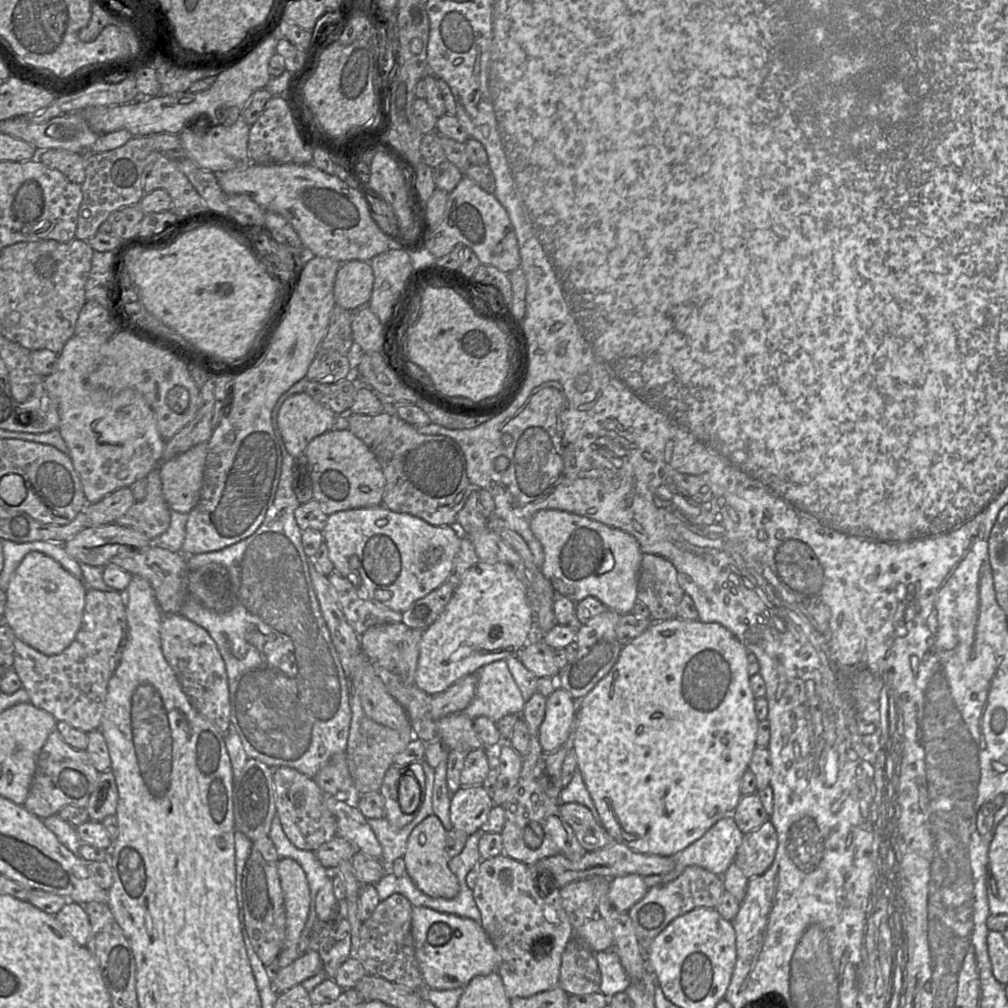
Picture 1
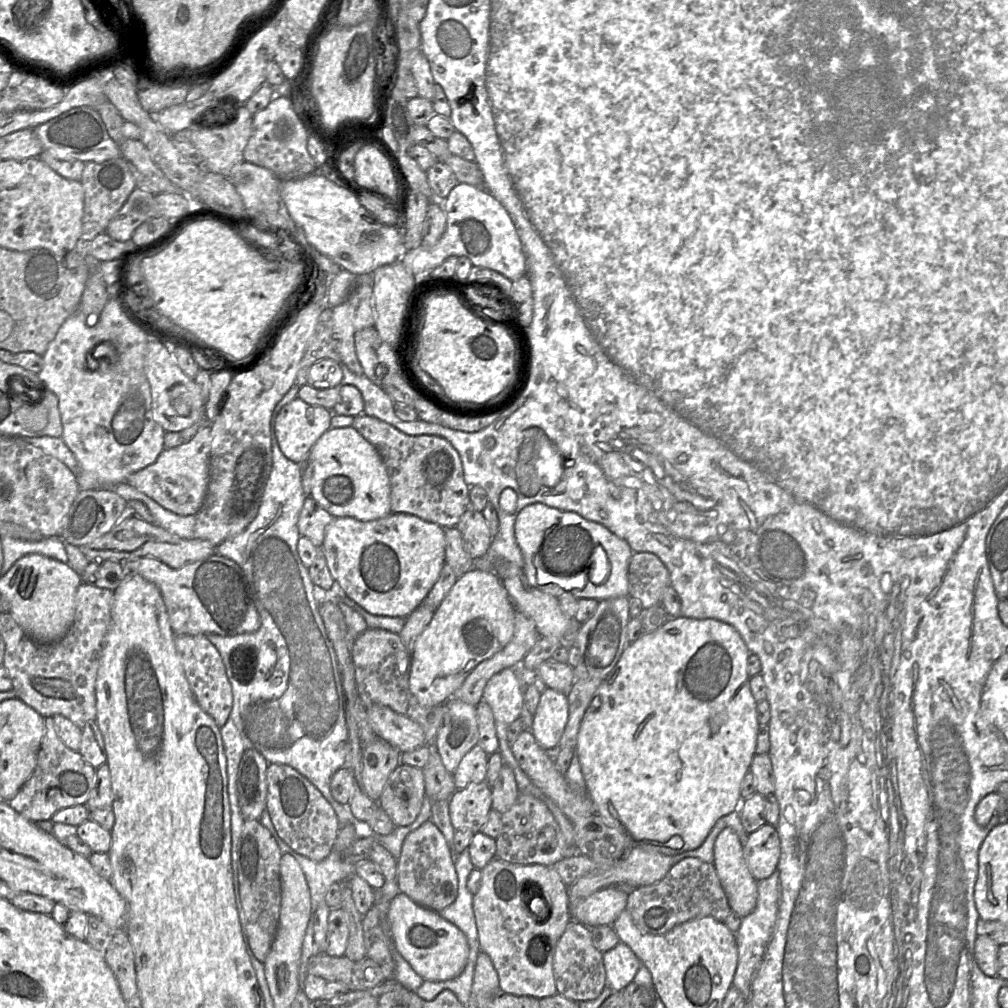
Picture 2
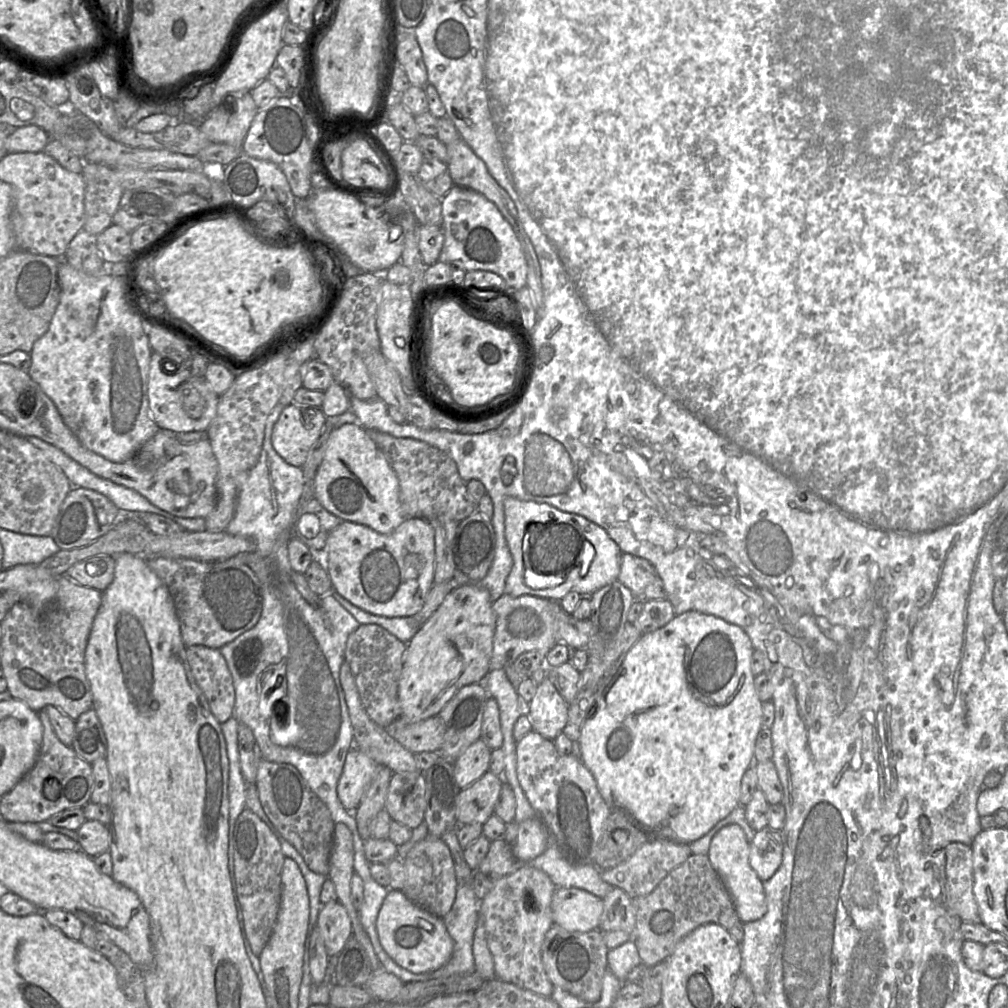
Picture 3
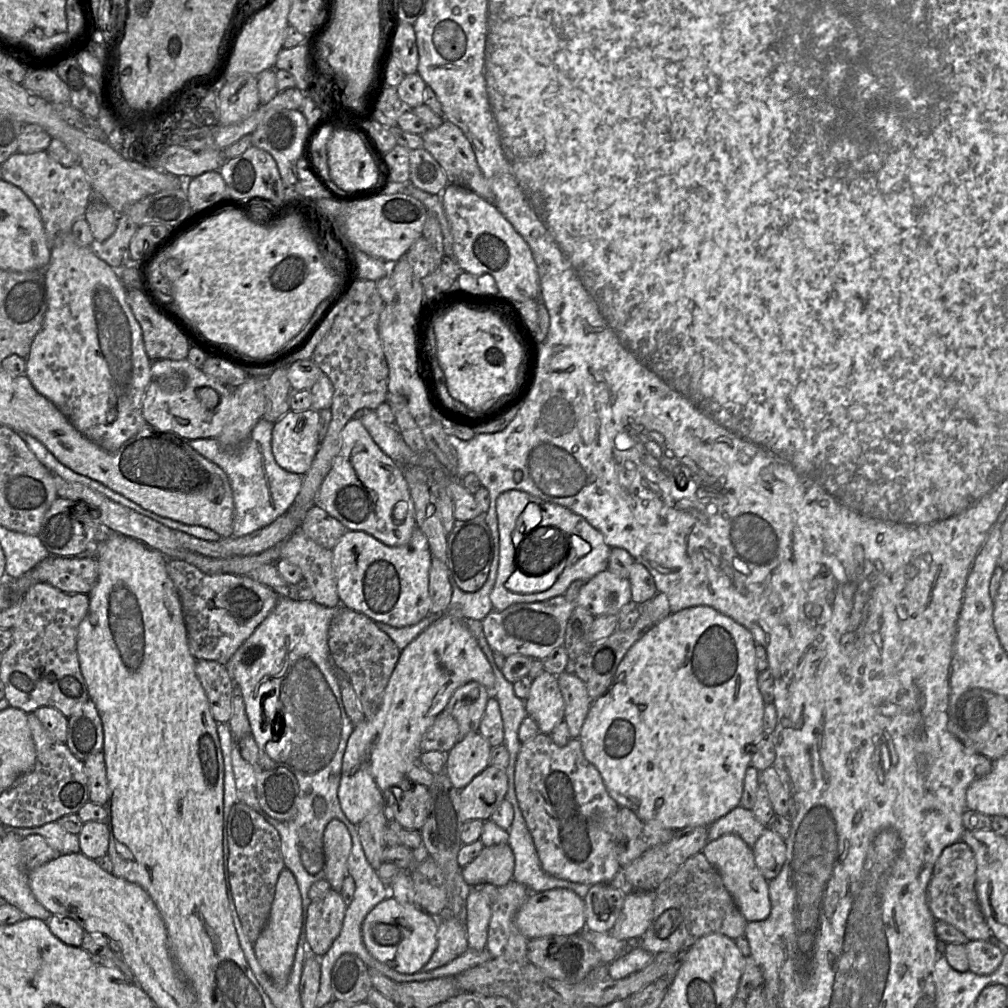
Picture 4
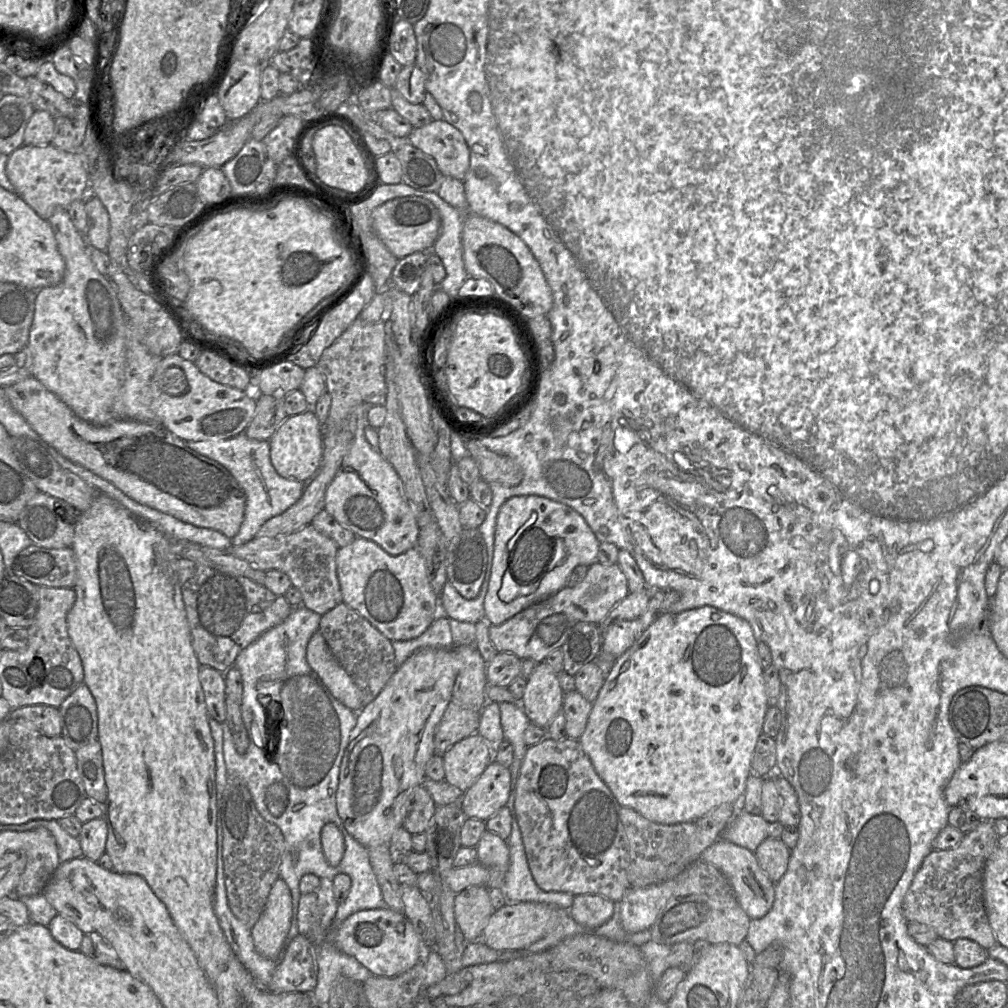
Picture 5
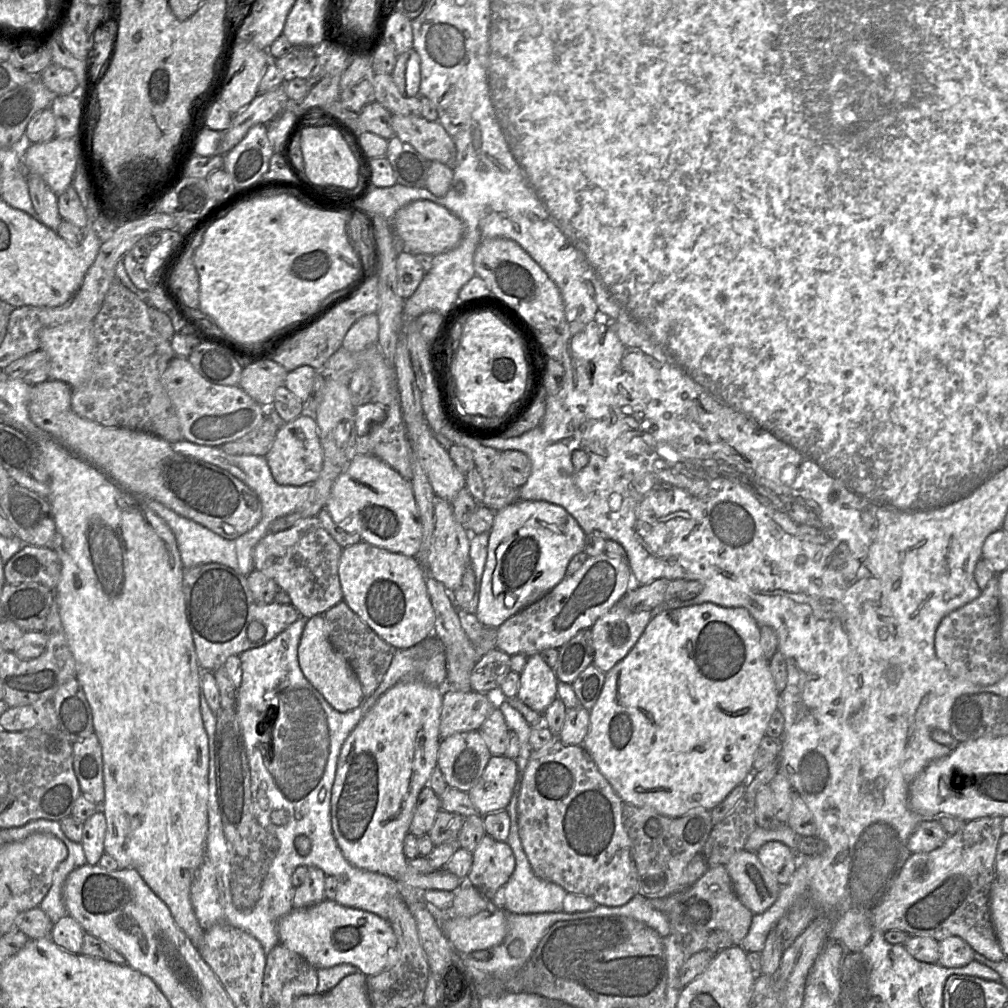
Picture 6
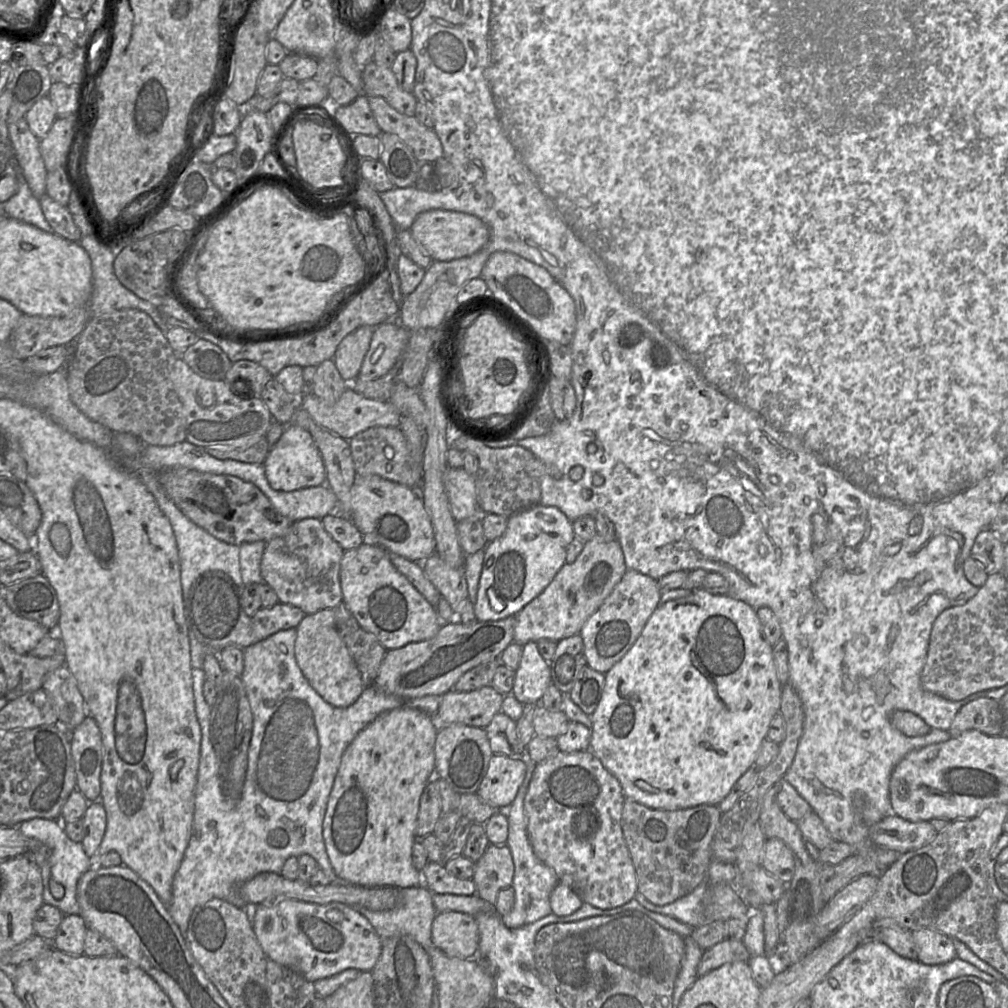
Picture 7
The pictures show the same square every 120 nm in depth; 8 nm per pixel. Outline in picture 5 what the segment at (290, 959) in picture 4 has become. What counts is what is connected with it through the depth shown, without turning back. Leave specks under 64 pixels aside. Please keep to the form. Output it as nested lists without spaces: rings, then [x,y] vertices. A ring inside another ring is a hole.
[[[278,878],[273,884],[265,908],[252,928],[256,951],[269,959],[281,959],[291,926],[292,897],[286,882]]]

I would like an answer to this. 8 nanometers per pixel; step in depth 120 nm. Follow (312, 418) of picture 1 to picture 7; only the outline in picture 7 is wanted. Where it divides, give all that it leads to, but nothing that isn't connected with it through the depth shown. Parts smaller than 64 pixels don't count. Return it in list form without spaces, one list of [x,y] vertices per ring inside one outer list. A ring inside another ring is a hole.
[[[295,424],[286,425],[284,433],[270,449],[263,464],[270,486],[277,491],[290,492],[326,484],[325,465],[312,436]]]

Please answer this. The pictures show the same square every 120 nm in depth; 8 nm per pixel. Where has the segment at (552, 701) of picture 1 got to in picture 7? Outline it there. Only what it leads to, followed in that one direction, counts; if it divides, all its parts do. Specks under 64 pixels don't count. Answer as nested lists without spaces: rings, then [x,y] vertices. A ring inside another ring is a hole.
[[[528,642],[523,645],[511,694],[522,704],[541,704],[541,699],[551,683],[550,664],[541,656],[537,643]]]

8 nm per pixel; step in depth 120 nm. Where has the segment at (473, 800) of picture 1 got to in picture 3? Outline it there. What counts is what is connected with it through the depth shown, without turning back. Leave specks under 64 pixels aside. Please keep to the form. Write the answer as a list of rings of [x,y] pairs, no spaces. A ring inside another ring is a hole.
[[[487,771],[478,780],[460,789],[457,796],[458,825],[484,824],[494,813],[503,782],[502,776]]]

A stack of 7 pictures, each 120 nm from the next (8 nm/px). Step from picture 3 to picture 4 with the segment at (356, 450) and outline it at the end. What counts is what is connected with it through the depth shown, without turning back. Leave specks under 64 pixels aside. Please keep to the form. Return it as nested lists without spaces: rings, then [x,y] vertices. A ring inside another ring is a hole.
[[[351,419],[345,425],[341,437],[340,452],[319,488],[317,504],[348,530],[364,531],[390,547],[407,544],[417,524],[402,465],[379,448],[358,419]],[[399,502],[405,502],[407,506],[402,521],[394,518],[394,509]]]

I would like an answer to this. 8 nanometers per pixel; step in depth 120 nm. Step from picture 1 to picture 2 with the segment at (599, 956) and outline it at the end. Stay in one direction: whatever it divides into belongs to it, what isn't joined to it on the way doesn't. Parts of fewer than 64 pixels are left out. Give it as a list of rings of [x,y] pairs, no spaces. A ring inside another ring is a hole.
[[[623,942],[603,953],[606,985],[613,991],[622,991],[633,982],[642,963],[633,950]]]

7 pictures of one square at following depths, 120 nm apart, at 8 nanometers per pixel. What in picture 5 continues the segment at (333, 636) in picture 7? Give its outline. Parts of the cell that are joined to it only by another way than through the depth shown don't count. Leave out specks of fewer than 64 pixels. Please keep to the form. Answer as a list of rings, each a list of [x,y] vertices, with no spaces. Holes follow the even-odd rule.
[[[319,630],[307,644],[306,660],[339,702],[354,712],[363,709],[360,689],[335,658]]]

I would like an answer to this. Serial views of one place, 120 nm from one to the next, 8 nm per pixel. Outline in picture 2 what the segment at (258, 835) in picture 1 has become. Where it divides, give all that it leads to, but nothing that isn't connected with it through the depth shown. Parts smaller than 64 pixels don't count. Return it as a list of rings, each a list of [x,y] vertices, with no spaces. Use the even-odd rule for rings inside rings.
[[[245,749],[238,766],[237,794],[238,802],[244,822],[247,820],[259,820],[266,809],[267,780],[266,770],[269,763],[255,749]]]

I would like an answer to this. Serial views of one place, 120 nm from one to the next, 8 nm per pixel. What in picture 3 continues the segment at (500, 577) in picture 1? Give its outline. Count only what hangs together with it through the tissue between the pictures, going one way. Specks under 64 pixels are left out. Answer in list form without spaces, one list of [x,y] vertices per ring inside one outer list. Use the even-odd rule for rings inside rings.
[[[479,585],[455,586],[407,643],[398,683],[400,720],[416,723],[436,716],[461,687],[484,683],[496,628],[492,604],[488,590]]]

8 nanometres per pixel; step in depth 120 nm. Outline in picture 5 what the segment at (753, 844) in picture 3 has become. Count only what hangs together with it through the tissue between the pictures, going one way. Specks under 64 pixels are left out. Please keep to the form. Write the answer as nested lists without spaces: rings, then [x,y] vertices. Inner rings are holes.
[[[768,838],[754,853],[765,874],[773,883],[777,883],[787,870],[791,850],[780,838]]]

